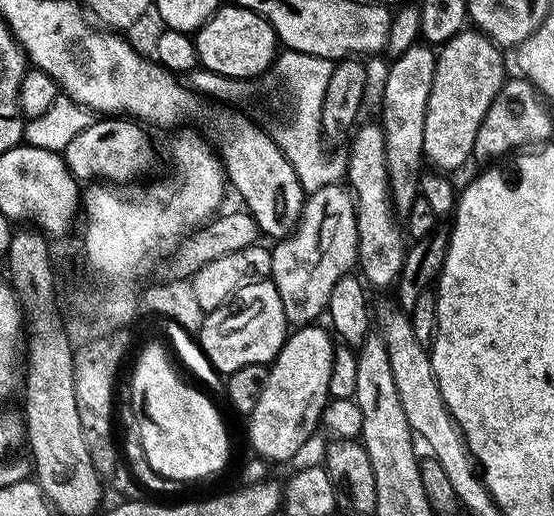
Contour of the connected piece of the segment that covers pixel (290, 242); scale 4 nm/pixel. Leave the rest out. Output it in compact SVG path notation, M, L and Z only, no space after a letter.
M331 183L308 194L301 217L296 228L288 237L280 238L270 250L272 263L269 279L276 285L283 299L284 313L290 324L303 327L316 322L319 315L324 316L328 310L331 291L339 279L348 276L358 264L358 225L355 199L352 190L341 183Z

